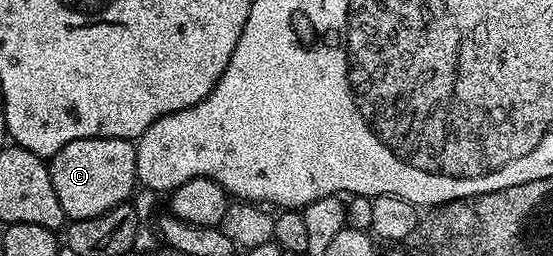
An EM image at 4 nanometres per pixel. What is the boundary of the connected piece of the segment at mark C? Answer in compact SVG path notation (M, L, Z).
M85 138L72 140L72 144L64 144L60 152L49 159L52 188L56 188L56 200L60 200L60 208L64 208L67 219L91 218L100 216L112 208L123 205L133 195L138 182L136 172L136 146L129 138Z

